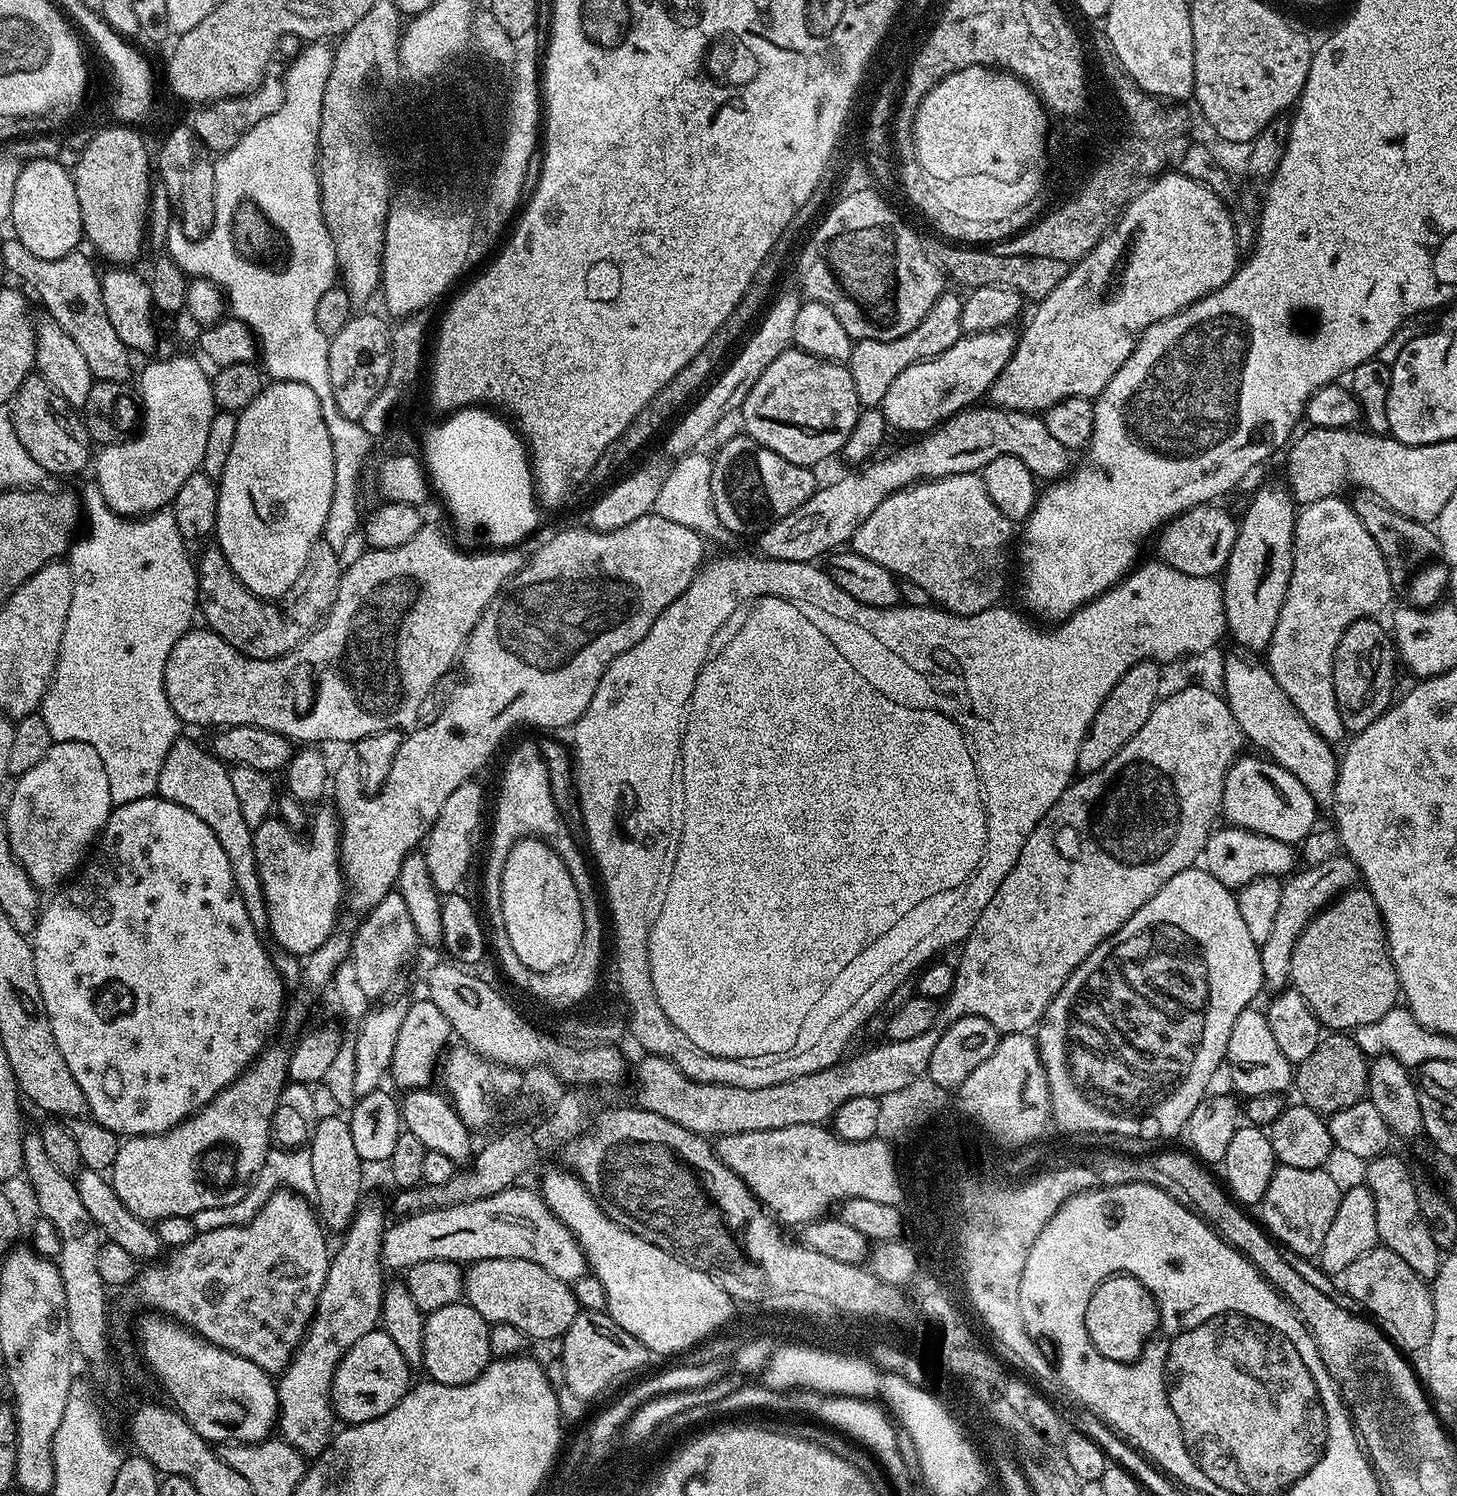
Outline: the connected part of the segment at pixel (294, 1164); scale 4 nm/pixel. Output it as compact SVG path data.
M279 1146L269 1149L266 1160L259 1170L258 1178L252 1183L245 1198L230 1206L210 1207L190 1216L196 1233L209 1233L210 1230L224 1229L226 1226L244 1225L252 1221L258 1212L279 1188L289 1188L305 1198L315 1195L314 1170L311 1167L311 1157L306 1148L283 1149Z

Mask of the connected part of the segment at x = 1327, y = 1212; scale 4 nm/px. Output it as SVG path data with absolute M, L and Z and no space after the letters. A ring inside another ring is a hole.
M1281 1164L1274 1170L1270 1186L1266 1186L1266 1194L1258 1205L1261 1216L1259 1219L1263 1227L1289 1253L1297 1252L1300 1256L1315 1257L1322 1241L1326 1239L1326 1233L1330 1231L1330 1222L1334 1222L1334 1214L1338 1214L1341 1195L1342 1184L1339 1184L1328 1170L1298 1170L1298 1166Z

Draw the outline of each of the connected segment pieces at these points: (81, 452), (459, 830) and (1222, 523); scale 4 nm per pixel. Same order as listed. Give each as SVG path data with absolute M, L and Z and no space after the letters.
M39 374L24 379L10 401L10 411L14 422L14 434L26 449L26 454L44 468L45 473L56 476L76 476L84 467L89 467L88 428L79 411L73 410L49 386Z
M470 779L446 798L446 806L442 806L442 814L438 814L422 848L430 878L441 894L457 891L472 864L472 836L479 834L480 815L484 812L484 792L476 783Z
M1219 503L1200 504L1180 516L1169 520L1158 533L1160 540L1159 559L1174 570L1191 576L1219 577L1228 565L1230 550L1236 541L1237 517L1231 516Z

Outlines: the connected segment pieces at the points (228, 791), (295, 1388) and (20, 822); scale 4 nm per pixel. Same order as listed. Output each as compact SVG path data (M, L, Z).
M177 738L166 754L166 762L158 774L158 792L166 800L174 801L178 806L186 806L190 814L198 814L210 830L222 842L222 850L226 850L226 858L230 858L230 866L234 874L234 882L242 902L246 906L246 914L250 914L250 922L258 930L267 929L268 903L264 897L264 888L260 885L260 871L256 865L252 829L244 820L242 806L238 802L238 794L234 794L234 782L229 765L217 760L207 747L195 744L192 740Z
M361 1203L356 1210L356 1216L352 1220L352 1225L348 1231L343 1233L344 1245L340 1249L335 1249L328 1266L328 1277L322 1286L322 1294L316 1303L316 1313L308 1324L308 1331L305 1332L303 1340L292 1353L292 1360L279 1373L275 1381L276 1398L280 1403L278 1413L279 1435L294 1450L298 1450L305 1458L315 1458L328 1447L330 1437L333 1435L334 1413L332 1410L332 1383L334 1374L342 1362L342 1358L362 1338L362 1334L370 1334L377 1331L380 1324L380 1307L384 1297L386 1287L386 1269L381 1261L382 1238L384 1237L384 1208L380 1204Z
M61 740L54 742L50 750L46 750L46 758L42 758L38 766L33 766L26 770L26 774L15 777L11 788L12 797L9 798L8 809L4 812L3 827L7 831L12 852L37 889L55 889L81 867L86 853L95 845L108 815L113 810L106 766L102 766L102 758L98 758L98 750L94 750L94 746L86 746L86 742Z

